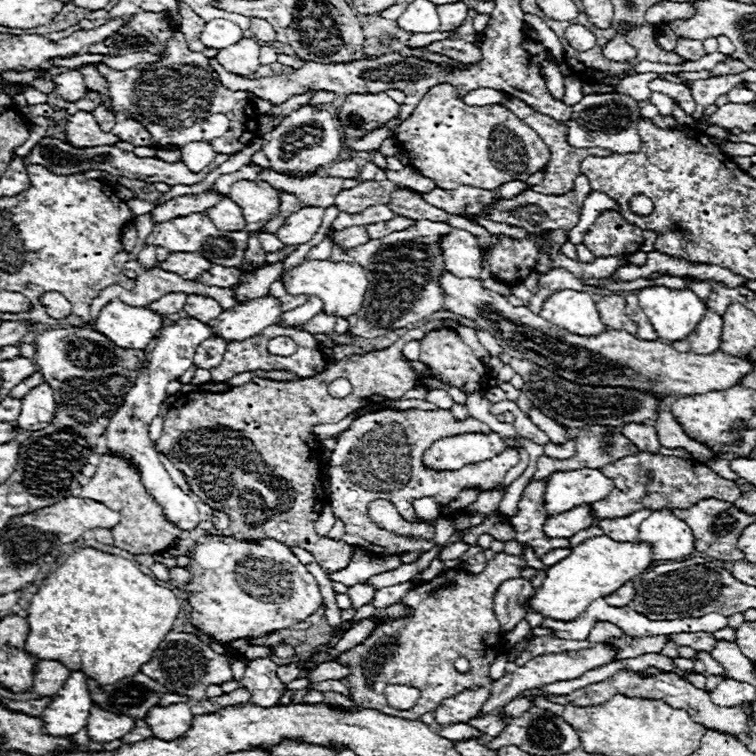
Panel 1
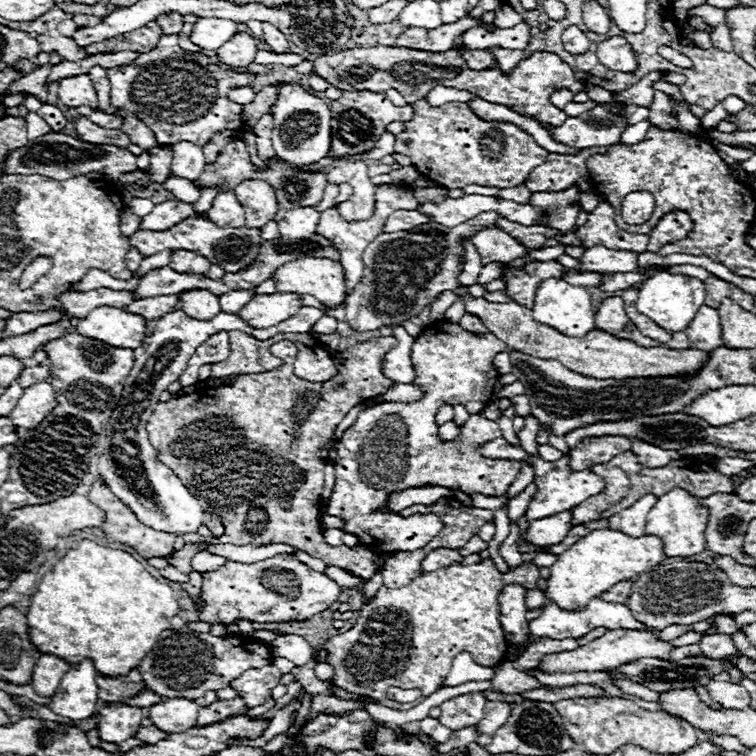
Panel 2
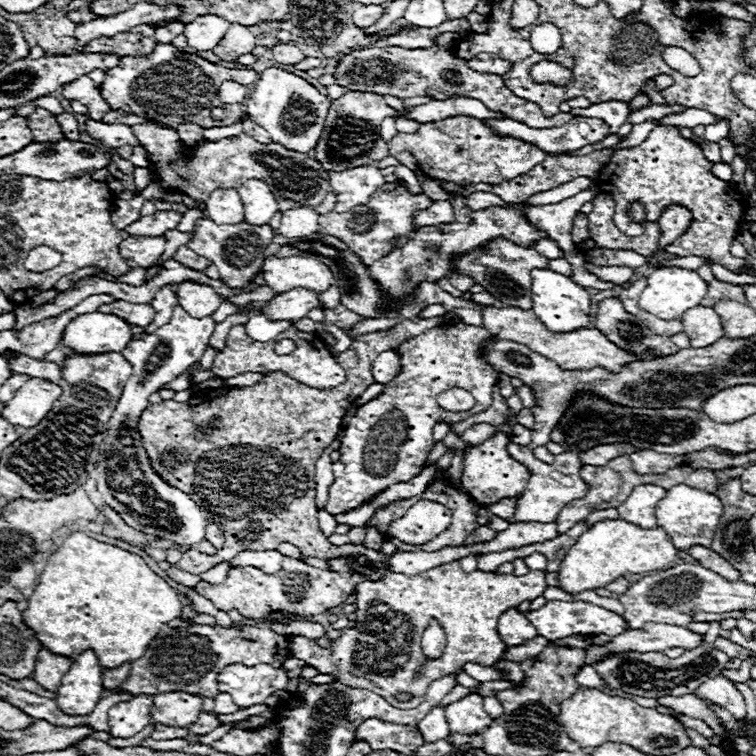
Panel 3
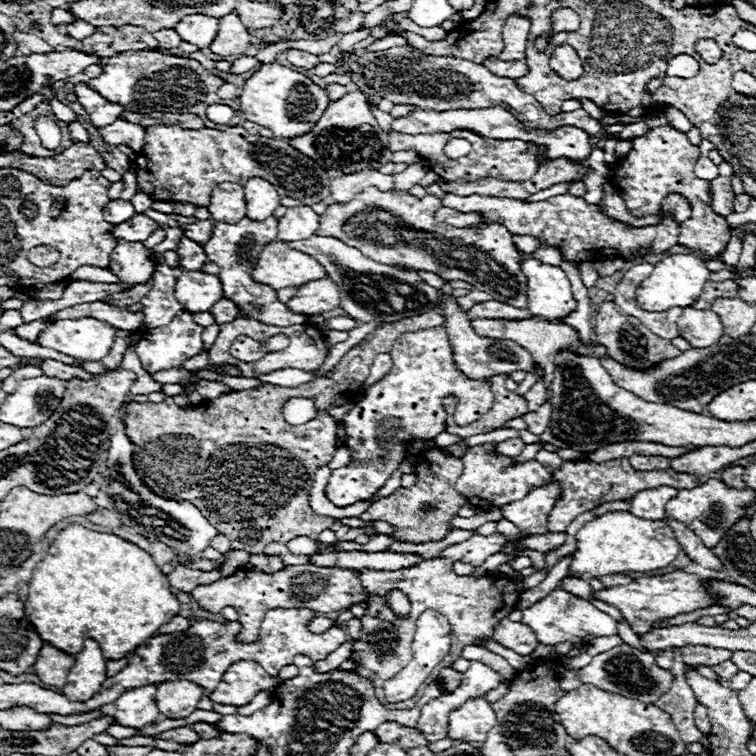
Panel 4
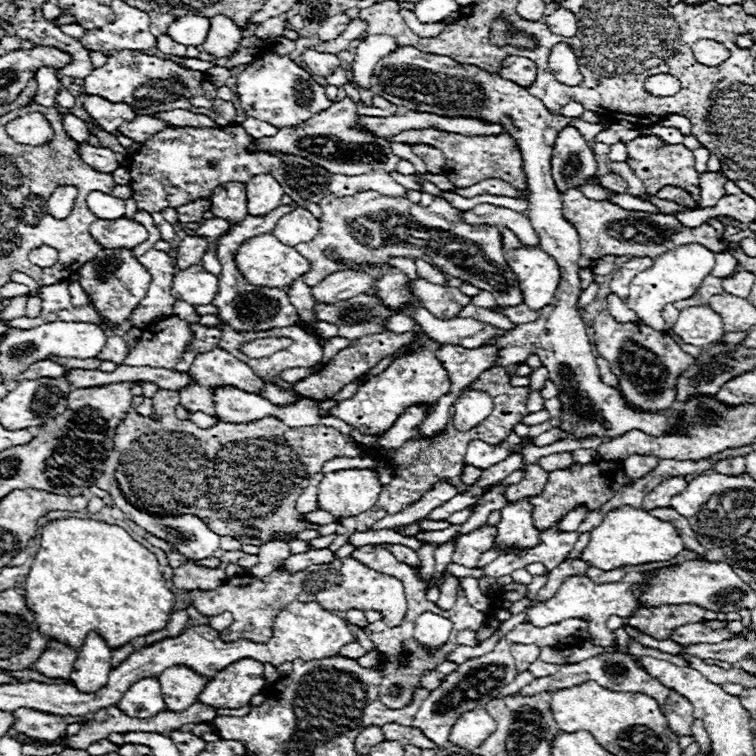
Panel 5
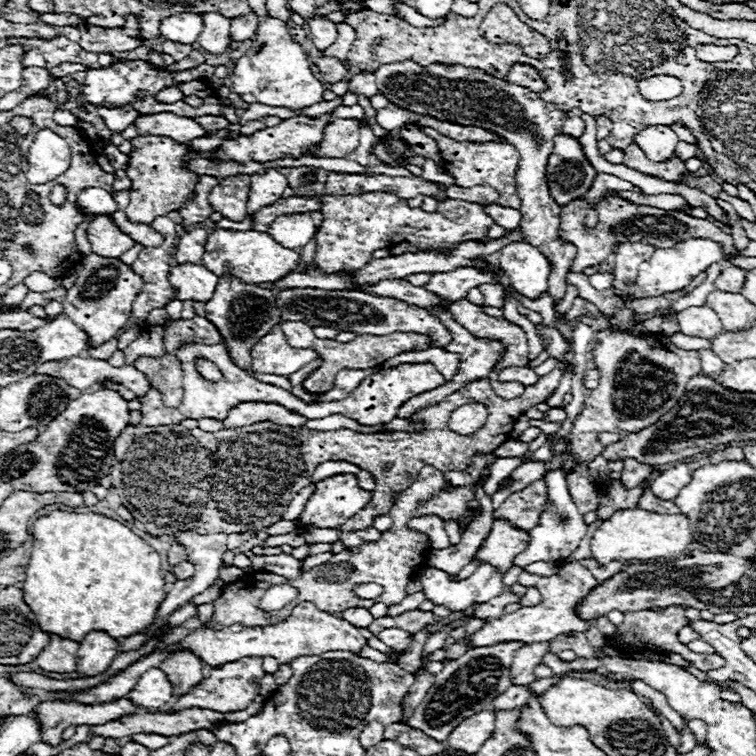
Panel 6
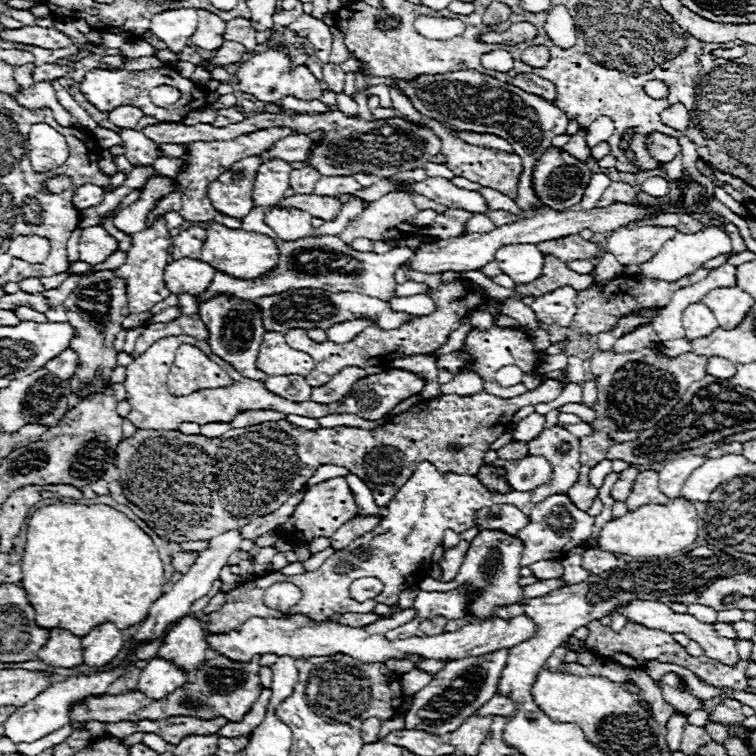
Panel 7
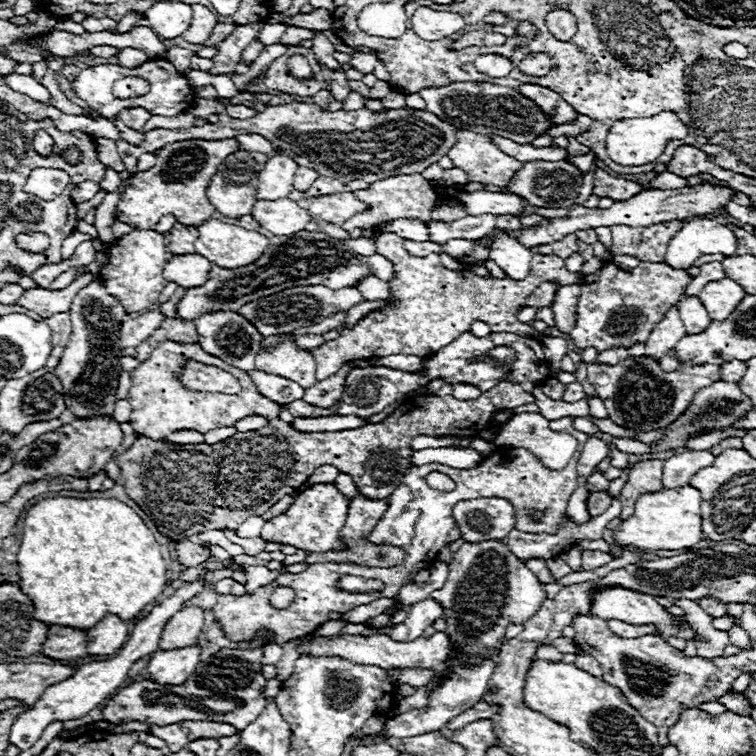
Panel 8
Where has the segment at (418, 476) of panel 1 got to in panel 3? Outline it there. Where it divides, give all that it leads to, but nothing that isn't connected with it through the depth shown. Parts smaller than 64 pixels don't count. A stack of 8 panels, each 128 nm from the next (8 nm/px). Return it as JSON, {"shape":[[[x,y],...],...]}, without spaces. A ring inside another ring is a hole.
{"shape":[[[458,322],[448,326],[436,326],[430,328],[426,332],[422,332],[420,336],[414,336],[410,340],[404,340],[396,352],[400,356],[400,374],[384,384],[384,392],[380,396],[376,396],[374,400],[366,402],[364,406],[360,406],[356,410],[356,414],[352,416],[352,420],[348,422],[348,426],[344,428],[344,434],[340,438],[342,446],[340,446],[340,460],[334,464],[334,482],[330,486],[330,498],[326,504],[326,510],[330,514],[340,514],[348,508],[356,508],[362,502],[366,502],[370,496],[378,494],[380,490],[386,490],[392,484],[398,482],[406,482],[410,478],[414,478],[422,466],[424,460],[428,456],[428,452],[432,450],[432,428],[436,422],[444,420],[447,423],[456,423],[474,414],[486,410],[492,404],[492,388],[498,380],[498,374],[490,368],[490,365],[484,360],[481,354],[482,346],[491,340],[493,336],[484,328]],[[450,388],[464,388],[474,396],[475,404],[470,410],[462,412],[450,412],[438,406],[436,398],[438,394],[442,394],[444,390]],[[498,432],[492,438],[488,438],[486,442],[482,442],[480,450],[468,450],[460,482],[478,506],[490,506],[490,504],[504,500],[504,498],[522,496],[522,492],[524,492],[524,486],[530,478],[530,470],[524,464],[510,458],[510,454],[506,450],[508,442],[510,442],[508,434]],[[418,502],[406,516],[390,524],[388,536],[398,538],[406,544],[420,545],[436,537],[450,526],[450,510],[438,502]]]}

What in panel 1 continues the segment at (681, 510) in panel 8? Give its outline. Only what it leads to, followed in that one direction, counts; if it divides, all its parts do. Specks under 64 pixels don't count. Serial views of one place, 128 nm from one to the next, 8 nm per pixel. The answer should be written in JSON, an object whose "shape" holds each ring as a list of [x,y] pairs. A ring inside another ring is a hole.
{"shape":[[[594,536],[574,546],[570,556],[548,568],[542,588],[530,598],[528,608],[554,620],[574,620],[590,602],[616,592],[652,564],[652,546],[646,542],[616,542],[610,536]]]}

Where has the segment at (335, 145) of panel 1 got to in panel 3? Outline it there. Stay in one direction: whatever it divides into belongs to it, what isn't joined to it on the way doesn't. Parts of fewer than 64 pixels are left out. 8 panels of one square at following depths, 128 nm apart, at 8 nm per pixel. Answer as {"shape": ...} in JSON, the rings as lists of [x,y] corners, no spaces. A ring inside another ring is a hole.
{"shape":[[[268,66],[260,74],[250,96],[244,100],[246,116],[256,124],[264,126],[270,132],[272,142],[284,144],[286,148],[294,148],[296,152],[306,152],[306,154],[314,150],[314,144],[322,134],[328,108],[330,100],[324,94],[320,94],[312,84],[276,66]]]}

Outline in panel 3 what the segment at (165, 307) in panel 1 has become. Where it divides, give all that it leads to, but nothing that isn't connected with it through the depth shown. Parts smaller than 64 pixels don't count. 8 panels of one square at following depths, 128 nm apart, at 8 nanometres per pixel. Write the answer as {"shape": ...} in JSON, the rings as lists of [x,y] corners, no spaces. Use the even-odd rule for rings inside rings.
{"shape":[[[112,302],[112,304],[104,304],[98,308],[98,312],[104,314],[116,314],[118,318],[126,320],[132,326],[148,326],[154,318],[154,308],[150,308],[150,304],[130,304],[130,302]]]}

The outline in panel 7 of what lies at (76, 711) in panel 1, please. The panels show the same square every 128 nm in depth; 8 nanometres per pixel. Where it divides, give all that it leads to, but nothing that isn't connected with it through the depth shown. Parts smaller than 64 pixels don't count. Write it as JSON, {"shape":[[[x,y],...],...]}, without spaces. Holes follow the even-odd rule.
{"shape":[[[112,622],[100,624],[82,636],[82,656],[90,666],[106,666],[110,664],[118,652],[124,648],[122,630],[118,630]]]}

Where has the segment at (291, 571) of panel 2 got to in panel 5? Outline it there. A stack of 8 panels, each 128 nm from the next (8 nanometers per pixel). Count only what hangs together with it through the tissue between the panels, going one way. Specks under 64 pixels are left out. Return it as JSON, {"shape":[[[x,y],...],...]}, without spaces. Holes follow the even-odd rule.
{"shape":[[[338,558],[330,564],[318,564],[310,566],[298,574],[288,572],[272,572],[272,576],[256,578],[252,574],[240,574],[226,584],[218,586],[216,590],[192,590],[190,592],[192,606],[198,608],[204,616],[216,616],[222,612],[232,612],[234,622],[226,630],[220,632],[224,640],[236,640],[238,636],[246,636],[248,640],[268,640],[270,638],[270,624],[276,620],[280,610],[290,602],[318,602],[322,608],[334,612],[344,612],[350,608],[358,610],[380,610],[386,624],[400,624],[402,616],[406,614],[406,596],[404,586],[398,578],[380,574],[364,564],[360,564],[356,558]]]}

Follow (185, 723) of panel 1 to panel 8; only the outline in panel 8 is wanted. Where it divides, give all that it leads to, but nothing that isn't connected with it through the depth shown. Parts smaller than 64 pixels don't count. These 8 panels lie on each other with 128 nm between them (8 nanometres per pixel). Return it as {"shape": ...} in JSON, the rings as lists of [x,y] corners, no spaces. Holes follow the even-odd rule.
{"shape":[[[196,606],[178,610],[164,626],[160,648],[184,648],[186,644],[198,644],[204,628],[204,612]]]}

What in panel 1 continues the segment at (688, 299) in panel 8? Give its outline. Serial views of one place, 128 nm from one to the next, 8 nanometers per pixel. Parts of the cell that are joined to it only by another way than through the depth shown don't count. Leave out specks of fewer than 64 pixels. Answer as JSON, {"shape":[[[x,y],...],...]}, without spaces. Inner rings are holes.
{"shape":[[[706,310],[694,332],[688,336],[690,350],[694,354],[716,352],[720,348],[720,334],[722,334],[722,316]]]}

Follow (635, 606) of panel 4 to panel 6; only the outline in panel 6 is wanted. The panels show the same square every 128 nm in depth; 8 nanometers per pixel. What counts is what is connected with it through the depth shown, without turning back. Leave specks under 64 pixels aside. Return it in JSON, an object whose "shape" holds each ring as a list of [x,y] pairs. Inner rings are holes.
{"shape":[[[564,562],[560,566],[560,572],[556,576],[544,578],[544,576],[534,576],[528,572],[520,574],[520,582],[524,586],[536,586],[540,590],[540,594],[544,596],[542,604],[534,606],[534,608],[520,608],[514,614],[502,616],[502,618],[492,618],[488,620],[478,632],[474,632],[470,636],[470,646],[478,648],[478,646],[494,646],[500,642],[544,642],[544,640],[552,640],[554,636],[562,634],[562,632],[586,632],[590,622],[582,622],[578,620],[578,616],[574,616],[574,604],[578,604],[578,600],[582,600],[582,596],[586,596],[586,592],[590,592],[590,588],[594,588],[596,580],[590,574],[590,570],[586,570],[580,562]]]}

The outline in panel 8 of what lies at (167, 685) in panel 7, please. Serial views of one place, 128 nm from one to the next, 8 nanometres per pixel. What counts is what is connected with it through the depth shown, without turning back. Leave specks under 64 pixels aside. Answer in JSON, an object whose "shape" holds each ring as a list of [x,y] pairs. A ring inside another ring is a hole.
{"shape":[[[186,646],[176,650],[158,650],[148,662],[148,676],[158,684],[182,684],[200,662],[200,646]]]}

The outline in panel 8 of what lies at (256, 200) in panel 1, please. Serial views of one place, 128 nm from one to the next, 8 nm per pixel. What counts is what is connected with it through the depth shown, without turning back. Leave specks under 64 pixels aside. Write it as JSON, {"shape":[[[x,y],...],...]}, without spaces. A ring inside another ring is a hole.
{"shape":[[[274,154],[268,158],[264,168],[258,172],[258,190],[256,196],[260,200],[278,200],[286,198],[294,190],[294,172],[298,164],[282,154]]]}

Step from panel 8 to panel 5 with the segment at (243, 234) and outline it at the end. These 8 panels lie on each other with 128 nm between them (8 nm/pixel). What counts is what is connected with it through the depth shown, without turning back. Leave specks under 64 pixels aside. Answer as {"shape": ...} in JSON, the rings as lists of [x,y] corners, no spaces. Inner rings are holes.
{"shape":[[[262,234],[262,236],[254,236],[250,240],[244,240],[240,244],[240,248],[234,252],[234,262],[250,284],[268,286],[268,288],[290,286],[298,276],[302,276],[310,270],[310,262],[304,256],[300,256],[296,252],[296,248],[280,244],[272,234]],[[216,244],[214,246],[210,246],[206,252],[204,252],[204,256],[202,256],[202,262],[200,262],[208,272],[214,272],[216,276],[220,274],[220,268],[222,268],[222,264],[220,264],[220,260],[218,260],[218,256],[216,256]]]}

